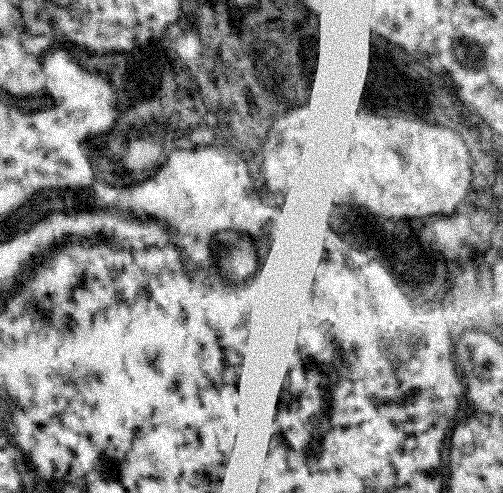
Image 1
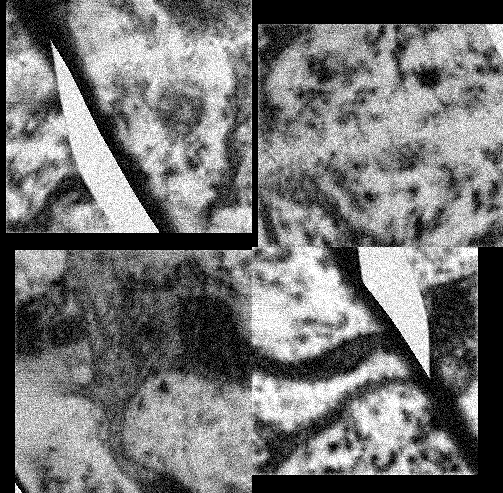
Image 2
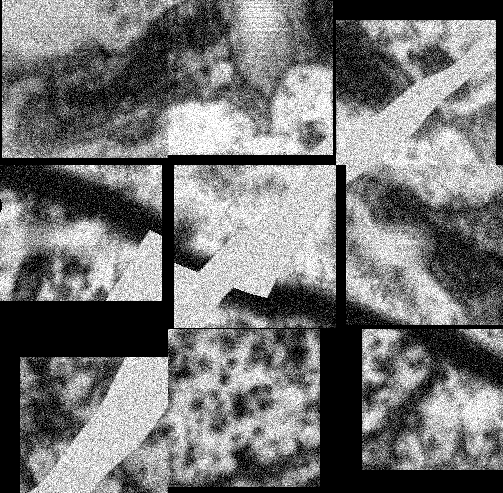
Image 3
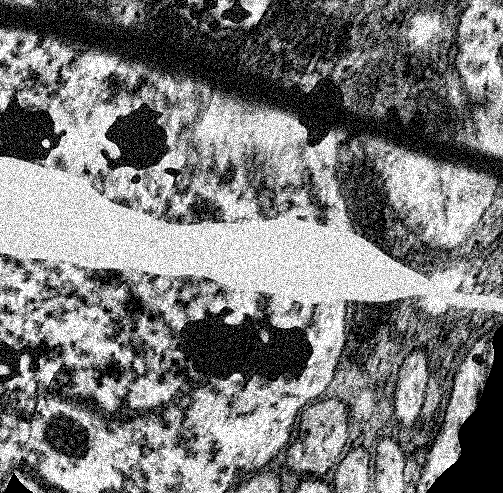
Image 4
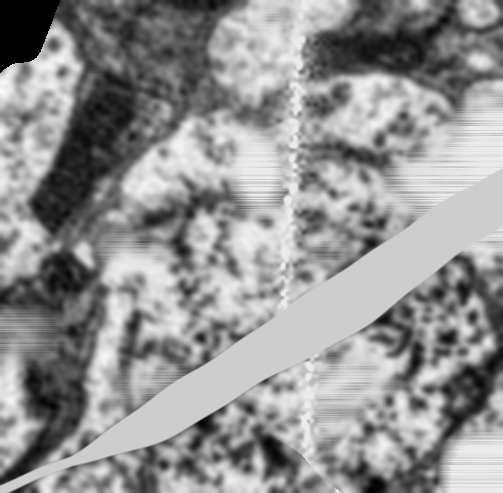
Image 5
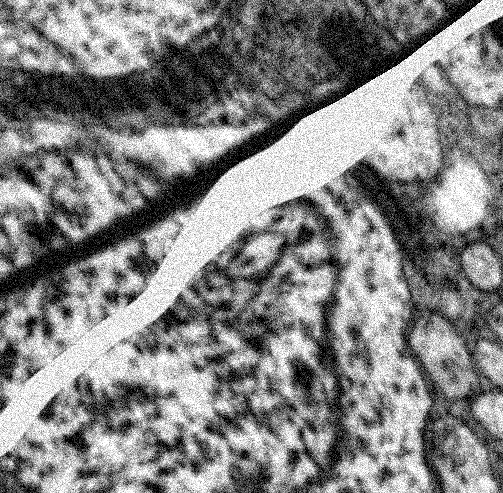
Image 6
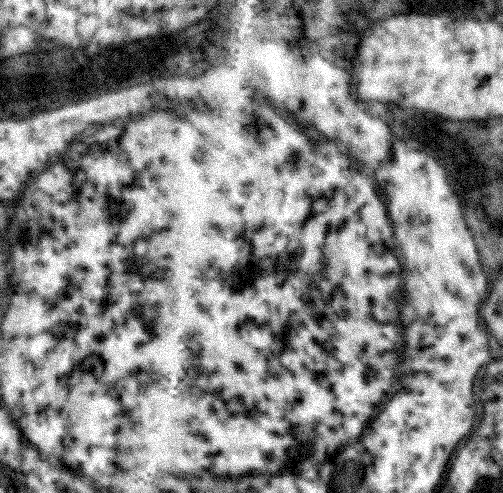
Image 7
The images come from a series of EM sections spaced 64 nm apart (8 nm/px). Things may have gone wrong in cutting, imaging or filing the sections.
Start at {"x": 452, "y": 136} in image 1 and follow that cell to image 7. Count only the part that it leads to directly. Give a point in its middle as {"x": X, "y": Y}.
{"x": 469, "y": 70}

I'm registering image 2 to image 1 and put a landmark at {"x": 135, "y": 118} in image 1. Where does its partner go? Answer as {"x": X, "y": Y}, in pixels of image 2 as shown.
{"x": 445, "y": 347}

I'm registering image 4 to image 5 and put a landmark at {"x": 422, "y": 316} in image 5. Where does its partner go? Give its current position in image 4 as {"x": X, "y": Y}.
{"x": 135, "y": 346}

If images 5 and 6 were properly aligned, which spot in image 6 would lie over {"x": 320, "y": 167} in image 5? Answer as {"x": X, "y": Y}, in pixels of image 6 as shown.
{"x": 300, "y": 236}

